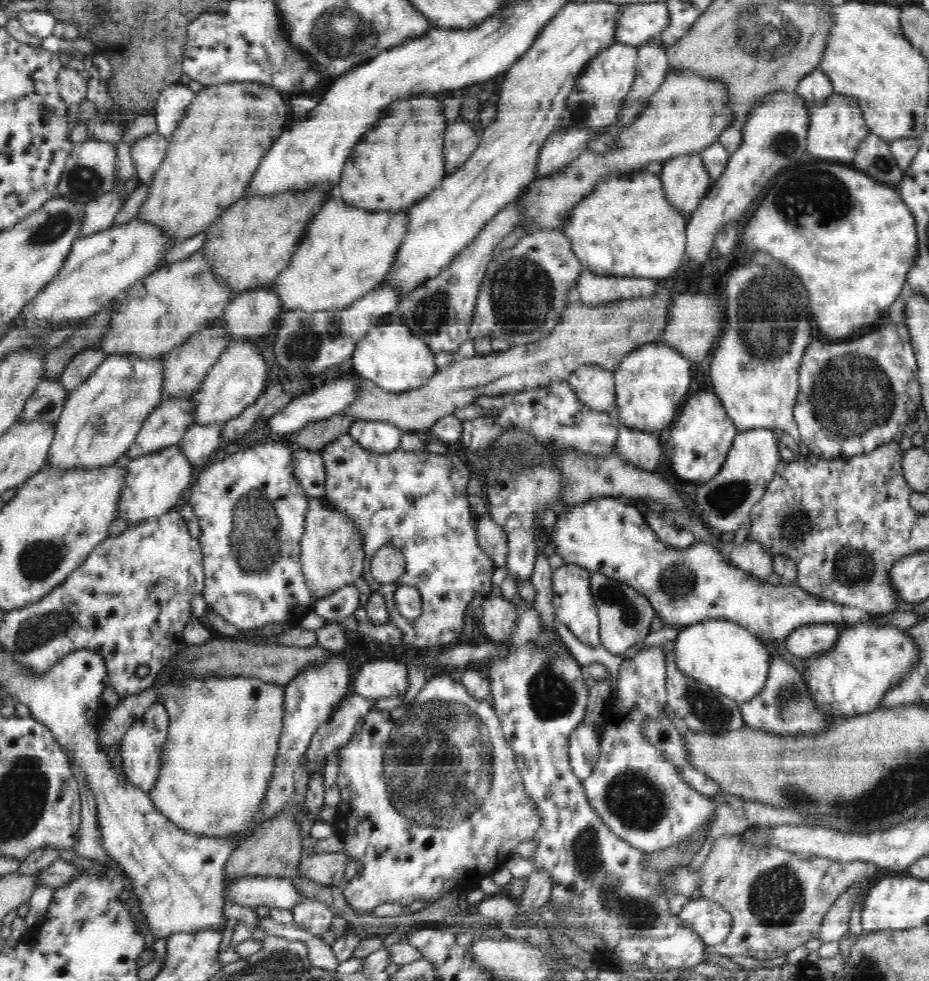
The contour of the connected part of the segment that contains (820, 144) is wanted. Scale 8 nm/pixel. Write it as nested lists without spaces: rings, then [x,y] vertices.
[[[832,93],[824,105],[809,110],[807,153],[816,158],[830,158],[838,162],[853,162],[860,144],[870,134],[857,101],[851,97]]]

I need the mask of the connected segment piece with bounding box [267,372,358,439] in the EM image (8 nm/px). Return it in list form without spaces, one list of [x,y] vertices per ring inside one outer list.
[[[348,372],[346,374],[348,374],[348,376],[340,376],[340,378],[334,377],[333,380],[324,382],[324,386],[322,386],[322,388],[318,388],[312,396],[296,398],[296,400],[292,400],[286,408],[283,408],[280,412],[271,416],[267,421],[271,430],[270,434],[272,434],[272,438],[290,439],[297,430],[300,430],[309,422],[331,417],[335,412],[340,412],[340,409],[344,409],[350,401],[353,401],[357,397],[354,380],[356,380],[358,375],[354,372]]]

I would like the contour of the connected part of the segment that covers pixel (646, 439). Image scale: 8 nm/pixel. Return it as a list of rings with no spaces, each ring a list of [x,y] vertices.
[[[624,423],[619,424],[616,451],[624,459],[624,463],[636,465],[644,471],[654,471],[662,468],[663,443],[657,436],[643,434],[640,431],[629,430]]]

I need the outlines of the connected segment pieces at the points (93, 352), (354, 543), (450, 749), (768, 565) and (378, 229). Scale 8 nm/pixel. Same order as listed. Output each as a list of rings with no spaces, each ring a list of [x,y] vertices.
[[[95,346],[74,355],[59,376],[66,395],[70,396],[72,392],[78,391],[103,363],[103,360],[101,350],[97,350]]]
[[[310,497],[310,510],[306,514],[306,524],[304,527],[303,538],[301,540],[301,574],[304,575],[305,585],[309,589],[310,597],[314,599],[314,604],[319,604],[327,597],[331,597],[336,591],[340,591],[362,577],[364,572],[364,552],[360,552],[360,536],[336,516],[336,512],[324,512],[324,504],[320,504],[323,497]]]
[[[443,673],[429,676],[415,700],[408,700],[408,704],[385,711],[371,709],[366,714],[360,732],[354,733],[351,739],[339,748],[339,770],[336,780],[341,793],[334,822],[336,834],[344,843],[346,859],[356,860],[362,865],[354,877],[342,885],[344,898],[354,910],[368,913],[384,902],[397,902],[407,906],[420,898],[428,898],[428,900],[440,898],[450,888],[466,890],[468,887],[478,887],[482,878],[492,876],[497,869],[505,865],[518,844],[525,840],[533,840],[539,827],[539,818],[533,810],[531,800],[528,800],[528,795],[524,792],[524,786],[521,786],[516,757],[505,742],[501,726],[493,705],[485,699],[472,697],[461,682],[456,682],[449,674]]]
[[[747,539],[744,543],[732,547],[732,550],[726,550],[726,559],[732,565],[750,573],[752,577],[765,582],[774,572],[774,558],[769,558],[761,546],[757,546],[755,542],[749,542]]]
[[[335,195],[308,225],[296,253],[275,280],[273,294],[288,310],[314,313],[350,307],[384,281],[404,240],[407,221],[408,214],[369,214]]]

